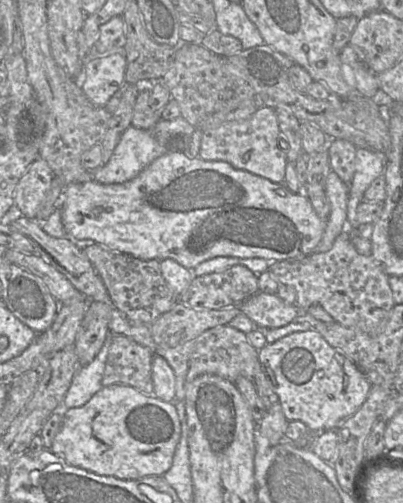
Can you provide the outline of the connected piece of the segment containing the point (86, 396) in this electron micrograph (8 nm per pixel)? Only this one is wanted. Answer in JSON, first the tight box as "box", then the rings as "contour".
{"box":[63,331,116,409],"contour":[[[109,331],[101,350],[91,363],[78,368],[63,399],[64,409],[83,406],[103,387],[102,377],[112,335],[116,334]]]}

